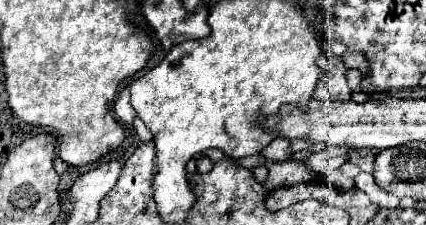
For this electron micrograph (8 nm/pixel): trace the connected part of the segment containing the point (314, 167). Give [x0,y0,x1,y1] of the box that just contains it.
[302,146,348,176]

